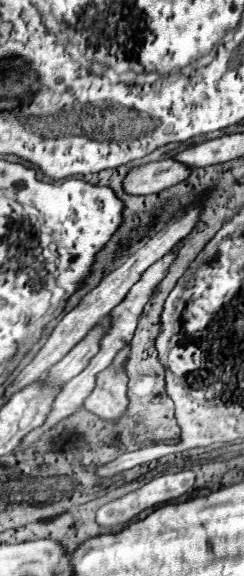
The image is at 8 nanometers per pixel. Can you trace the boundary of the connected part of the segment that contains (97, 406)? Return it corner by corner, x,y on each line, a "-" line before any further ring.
126,345
116,353
110,367
106,367
96,377
96,387
84,401
84,407
100,415
102,419
118,419
128,405
128,397
126,397
128,377
124,369
126,367
124,361
128,359
128,353
130,353
130,345

